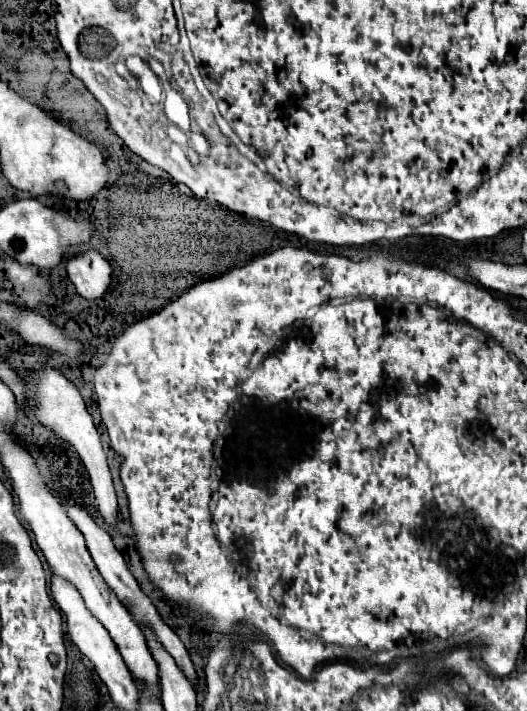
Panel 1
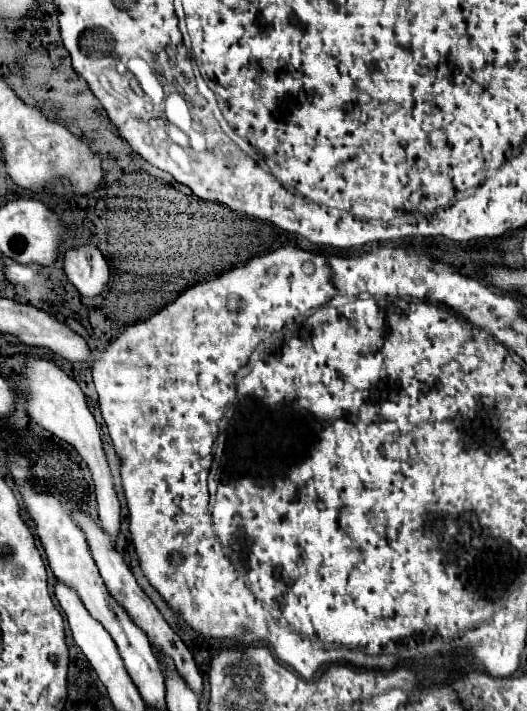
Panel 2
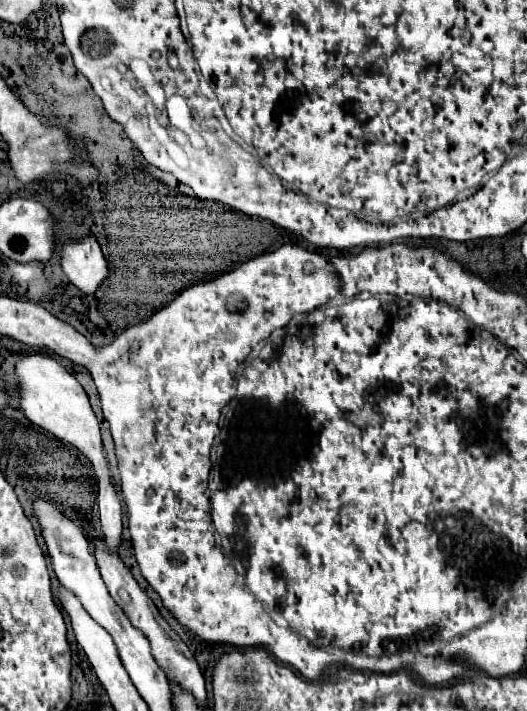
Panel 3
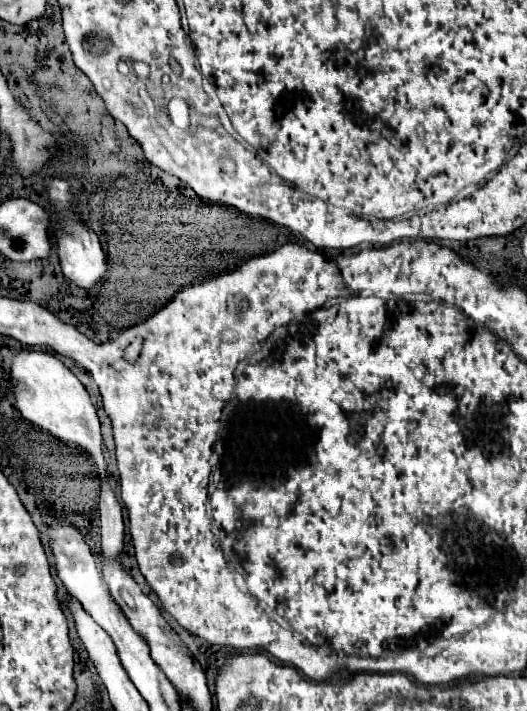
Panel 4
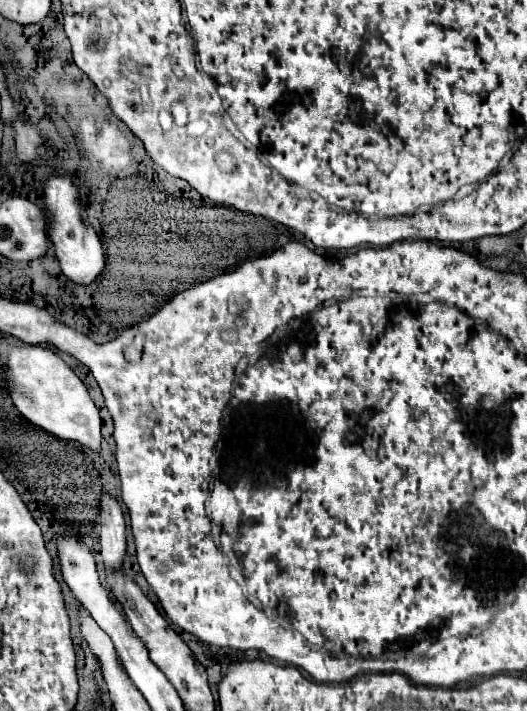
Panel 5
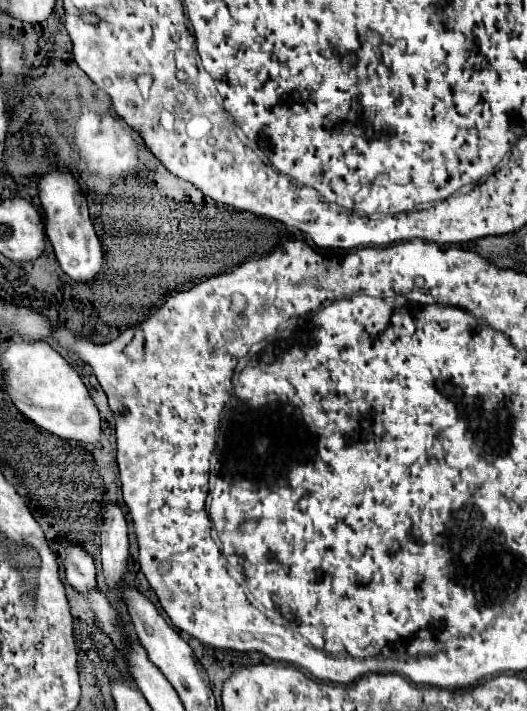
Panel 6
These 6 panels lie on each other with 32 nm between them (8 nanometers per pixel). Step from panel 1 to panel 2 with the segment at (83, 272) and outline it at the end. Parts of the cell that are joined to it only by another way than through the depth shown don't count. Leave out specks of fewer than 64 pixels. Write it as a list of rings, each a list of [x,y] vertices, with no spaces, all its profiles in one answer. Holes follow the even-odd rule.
[[[88,242],[64,252],[64,272],[82,296],[96,296],[102,292],[110,268],[98,246]]]

